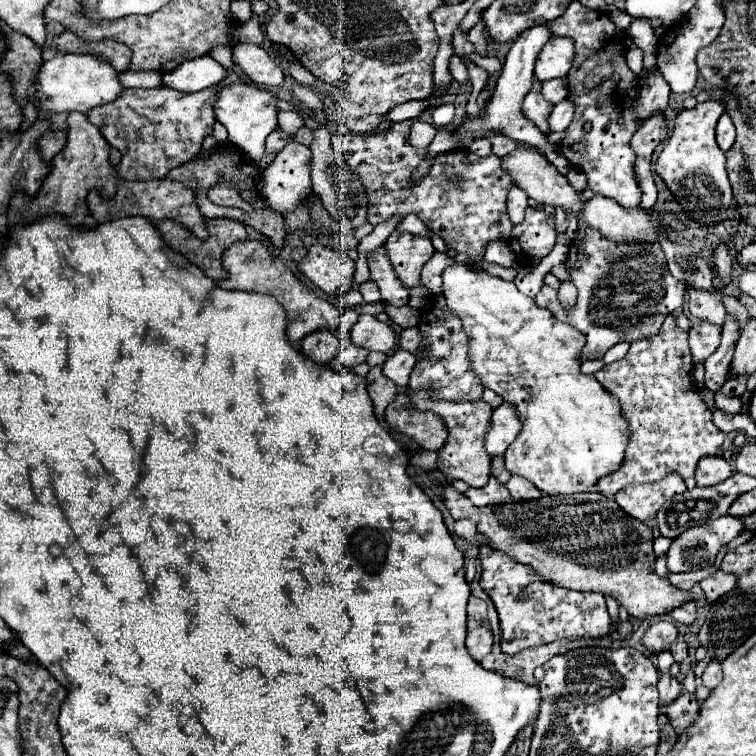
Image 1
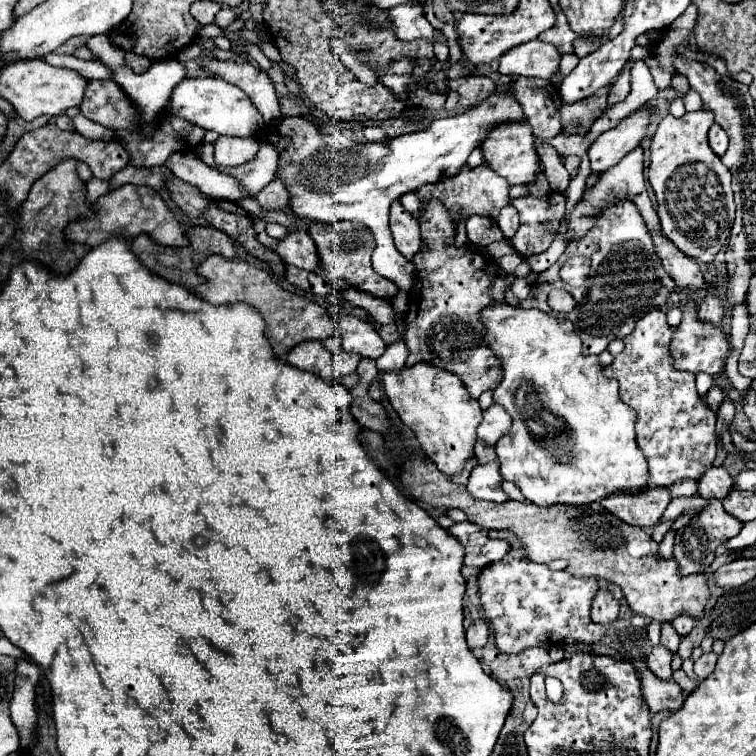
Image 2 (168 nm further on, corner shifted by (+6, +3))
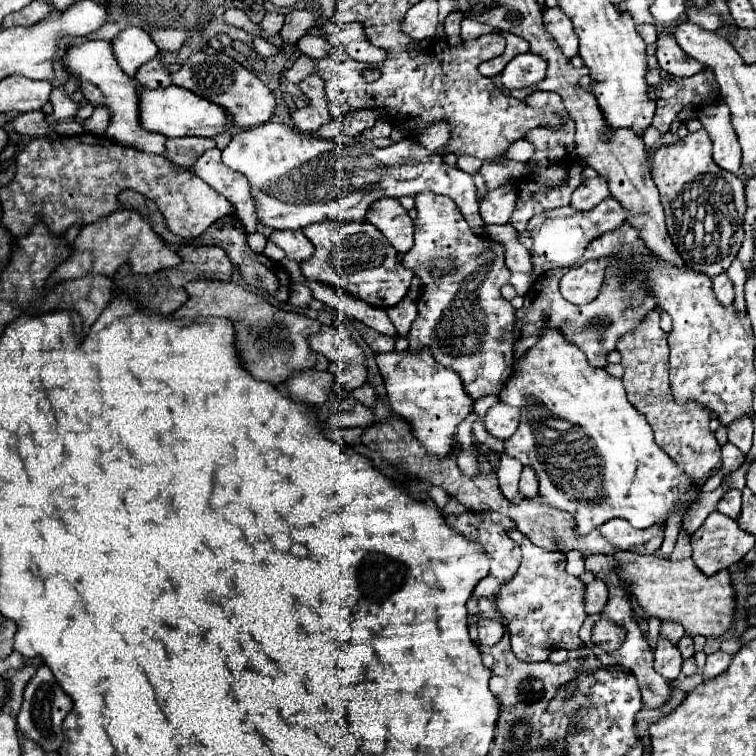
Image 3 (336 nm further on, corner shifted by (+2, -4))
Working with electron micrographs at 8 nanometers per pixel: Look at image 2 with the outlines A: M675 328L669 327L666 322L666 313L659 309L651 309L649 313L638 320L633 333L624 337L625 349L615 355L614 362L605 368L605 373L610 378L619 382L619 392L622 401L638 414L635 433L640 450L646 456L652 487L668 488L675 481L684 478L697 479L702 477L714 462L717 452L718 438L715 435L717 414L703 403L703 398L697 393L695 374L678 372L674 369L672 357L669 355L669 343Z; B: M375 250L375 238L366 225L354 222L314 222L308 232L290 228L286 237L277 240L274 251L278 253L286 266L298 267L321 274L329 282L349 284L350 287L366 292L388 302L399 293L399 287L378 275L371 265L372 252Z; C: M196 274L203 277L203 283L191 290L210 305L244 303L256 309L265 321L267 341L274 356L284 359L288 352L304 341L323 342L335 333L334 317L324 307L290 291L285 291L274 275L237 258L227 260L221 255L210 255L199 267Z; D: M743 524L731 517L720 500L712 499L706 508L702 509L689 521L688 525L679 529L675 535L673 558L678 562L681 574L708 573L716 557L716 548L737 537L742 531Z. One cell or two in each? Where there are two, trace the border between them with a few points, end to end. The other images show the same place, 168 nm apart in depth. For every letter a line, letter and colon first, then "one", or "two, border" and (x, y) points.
A: one
B: two, border (308, 232), (317, 250), (320, 272)
C: one
D: one

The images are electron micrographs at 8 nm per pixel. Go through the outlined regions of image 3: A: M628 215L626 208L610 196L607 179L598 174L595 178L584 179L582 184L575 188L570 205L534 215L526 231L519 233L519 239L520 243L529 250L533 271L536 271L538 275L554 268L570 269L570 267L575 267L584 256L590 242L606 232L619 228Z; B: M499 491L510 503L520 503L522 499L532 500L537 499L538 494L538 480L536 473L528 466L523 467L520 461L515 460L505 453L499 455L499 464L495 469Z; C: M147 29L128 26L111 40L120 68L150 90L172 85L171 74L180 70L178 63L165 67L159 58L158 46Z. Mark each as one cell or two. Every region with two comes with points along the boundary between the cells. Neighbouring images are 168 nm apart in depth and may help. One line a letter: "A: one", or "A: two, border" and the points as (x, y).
A: two, border (609, 196), (589, 209), (578, 209), (570, 206)
B: two, border (523, 467), (518, 480), (518, 492), (523, 498)
C: two, border (158, 56), (149, 57), (135, 70), (135, 75)

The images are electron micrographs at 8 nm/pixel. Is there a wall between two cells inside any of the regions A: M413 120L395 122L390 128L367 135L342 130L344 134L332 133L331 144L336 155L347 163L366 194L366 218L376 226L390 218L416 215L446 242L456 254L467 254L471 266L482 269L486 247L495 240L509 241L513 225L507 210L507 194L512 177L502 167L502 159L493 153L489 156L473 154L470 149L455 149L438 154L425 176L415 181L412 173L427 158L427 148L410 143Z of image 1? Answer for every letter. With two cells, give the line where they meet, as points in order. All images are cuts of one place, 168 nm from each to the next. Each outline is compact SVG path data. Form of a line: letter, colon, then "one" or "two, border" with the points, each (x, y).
A: one

